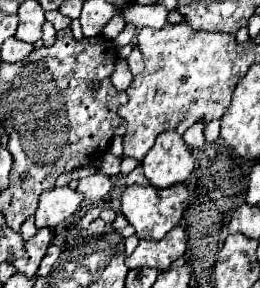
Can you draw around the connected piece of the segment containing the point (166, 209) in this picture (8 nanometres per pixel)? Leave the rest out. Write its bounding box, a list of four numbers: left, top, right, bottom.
[121,185,189,241]

